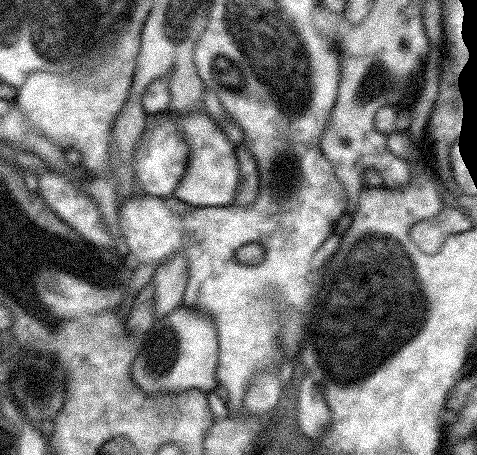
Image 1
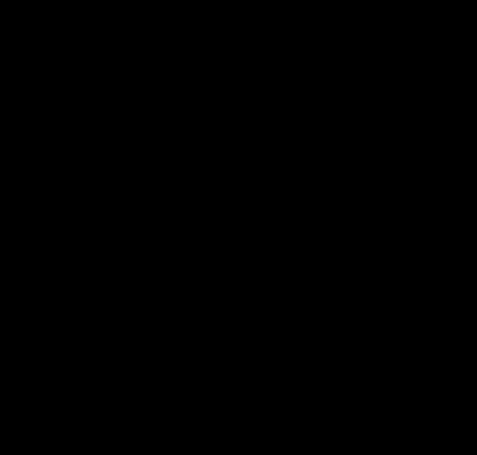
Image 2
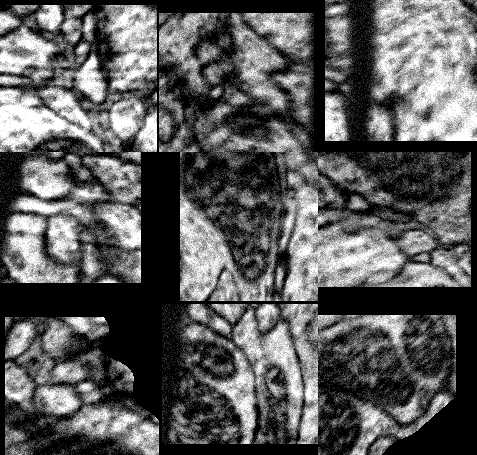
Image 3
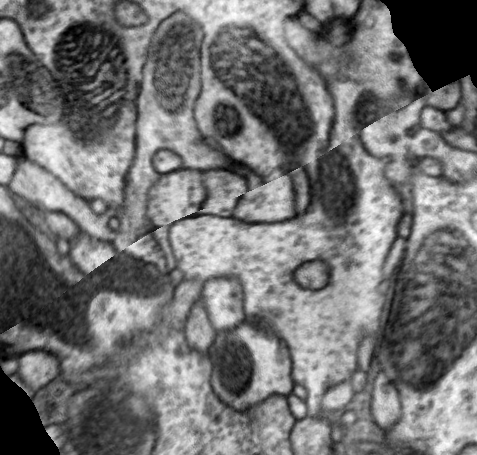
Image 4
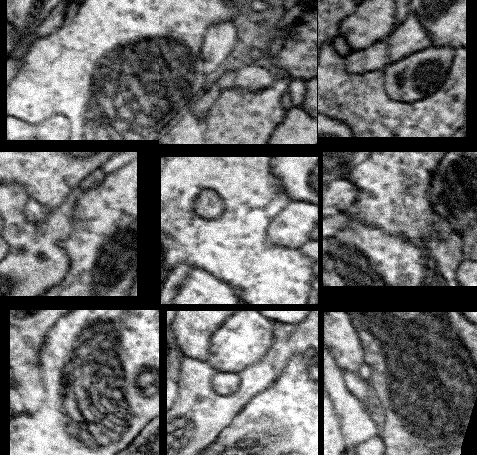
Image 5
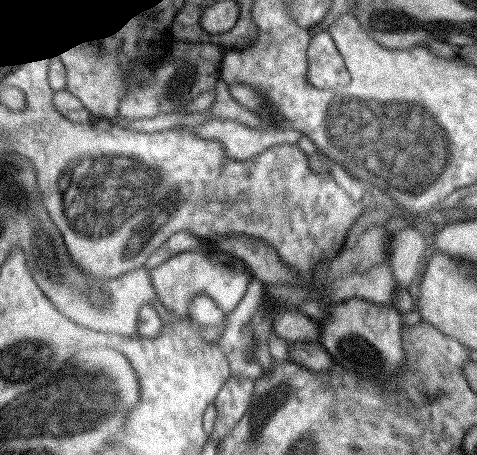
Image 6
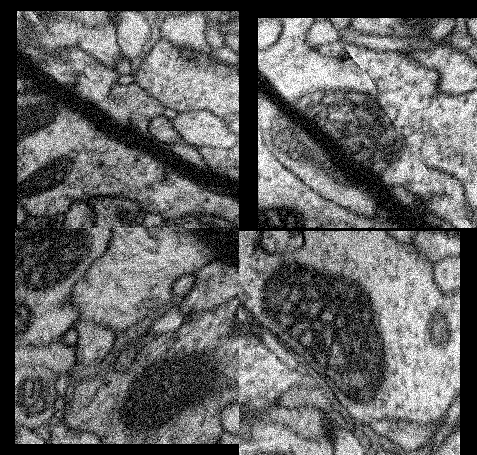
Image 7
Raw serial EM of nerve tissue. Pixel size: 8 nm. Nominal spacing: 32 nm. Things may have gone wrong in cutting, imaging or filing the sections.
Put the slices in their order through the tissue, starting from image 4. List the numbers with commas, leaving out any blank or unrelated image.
4, 5, 1, 3, 7, 6

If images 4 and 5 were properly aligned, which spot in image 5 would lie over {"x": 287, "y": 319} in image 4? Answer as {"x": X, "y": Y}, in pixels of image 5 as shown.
{"x": 253, "y": 179}

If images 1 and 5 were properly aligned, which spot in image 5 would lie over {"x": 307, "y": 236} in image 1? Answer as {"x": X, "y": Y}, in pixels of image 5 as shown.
{"x": 130, "y": 181}

